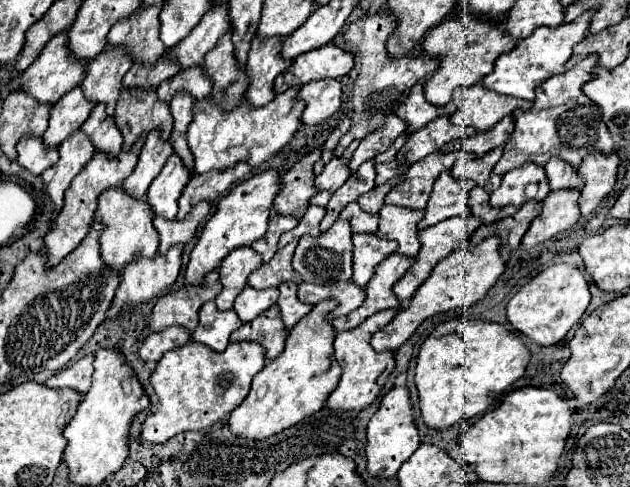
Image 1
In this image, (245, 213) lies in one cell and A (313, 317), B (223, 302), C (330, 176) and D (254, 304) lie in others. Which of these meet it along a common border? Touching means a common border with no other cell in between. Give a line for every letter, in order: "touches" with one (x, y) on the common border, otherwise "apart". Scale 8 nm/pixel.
A: apart
B: touches (231, 251)
C: apart
D: apart

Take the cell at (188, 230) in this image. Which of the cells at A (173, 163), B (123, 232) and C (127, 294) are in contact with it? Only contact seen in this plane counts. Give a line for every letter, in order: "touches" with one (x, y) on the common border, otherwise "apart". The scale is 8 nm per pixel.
A: touches (164, 216)
B: touches (156, 231)
C: touches (171, 247)

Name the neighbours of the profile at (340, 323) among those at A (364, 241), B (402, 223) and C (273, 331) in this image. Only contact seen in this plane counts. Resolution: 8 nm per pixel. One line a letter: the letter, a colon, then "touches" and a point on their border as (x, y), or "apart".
A: touches (377, 265)
B: touches (404, 254)
C: apart

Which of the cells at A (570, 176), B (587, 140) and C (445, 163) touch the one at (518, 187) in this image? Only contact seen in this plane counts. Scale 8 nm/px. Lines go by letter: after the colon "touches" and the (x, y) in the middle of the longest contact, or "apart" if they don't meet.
A: touches (546, 178)
B: touches (522, 164)
C: apart

